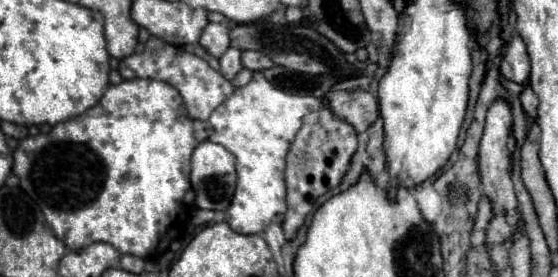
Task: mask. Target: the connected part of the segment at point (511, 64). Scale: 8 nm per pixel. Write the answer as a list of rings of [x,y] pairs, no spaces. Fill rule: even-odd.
[[[515,35],[507,45],[499,71],[505,79],[511,79],[523,85],[529,79],[529,69],[531,67],[529,67],[529,55],[527,55],[525,41],[519,35]]]

